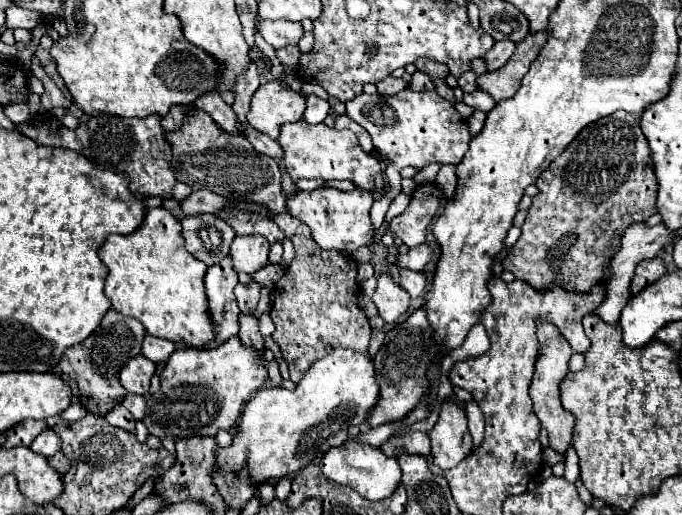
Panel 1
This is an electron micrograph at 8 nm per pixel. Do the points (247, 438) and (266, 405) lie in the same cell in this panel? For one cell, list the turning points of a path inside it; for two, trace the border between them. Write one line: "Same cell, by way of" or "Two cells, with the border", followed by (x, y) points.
Same cell, by way of (257, 420)

